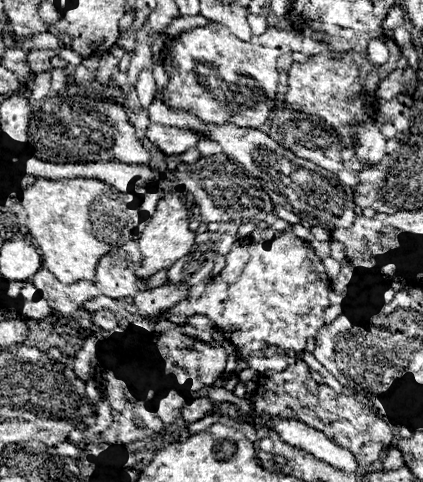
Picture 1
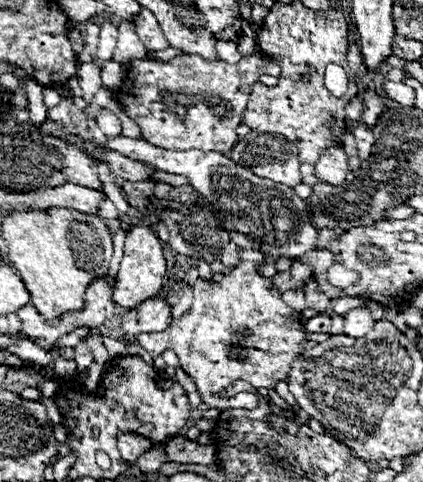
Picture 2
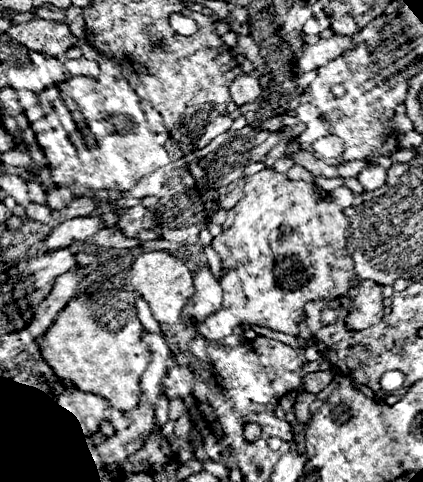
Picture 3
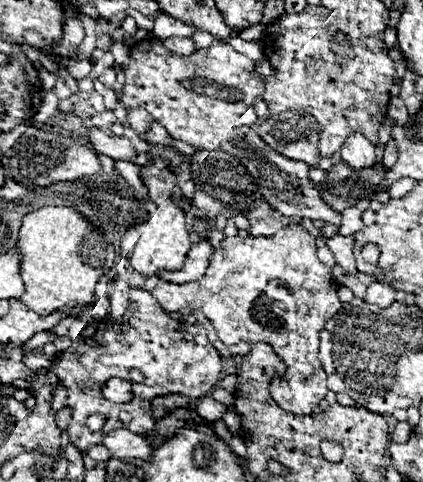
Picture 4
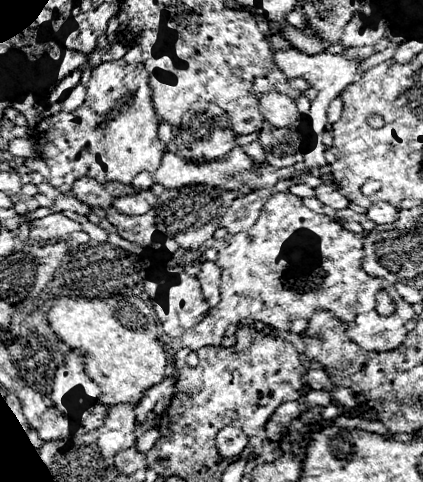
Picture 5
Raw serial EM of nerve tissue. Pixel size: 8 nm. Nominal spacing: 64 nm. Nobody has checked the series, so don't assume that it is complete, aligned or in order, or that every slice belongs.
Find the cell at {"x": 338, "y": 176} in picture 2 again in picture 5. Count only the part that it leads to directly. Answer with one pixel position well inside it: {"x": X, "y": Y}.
{"x": 280, "y": 110}

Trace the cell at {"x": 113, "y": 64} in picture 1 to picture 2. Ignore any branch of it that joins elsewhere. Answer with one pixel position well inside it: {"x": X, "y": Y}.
{"x": 61, "y": 113}

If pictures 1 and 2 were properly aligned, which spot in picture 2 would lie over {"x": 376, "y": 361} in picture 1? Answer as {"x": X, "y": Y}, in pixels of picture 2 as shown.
{"x": 356, "y": 399}

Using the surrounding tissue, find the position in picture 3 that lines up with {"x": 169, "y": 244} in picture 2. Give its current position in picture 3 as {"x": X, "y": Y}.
{"x": 171, "y": 243}

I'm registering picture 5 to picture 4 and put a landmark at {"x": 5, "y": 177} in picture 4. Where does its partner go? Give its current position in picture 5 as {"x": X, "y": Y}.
{"x": 6, "y": 299}

